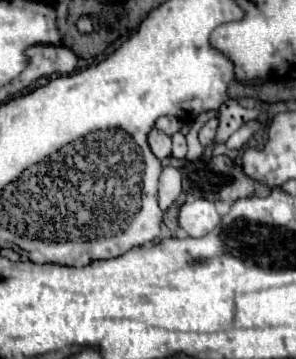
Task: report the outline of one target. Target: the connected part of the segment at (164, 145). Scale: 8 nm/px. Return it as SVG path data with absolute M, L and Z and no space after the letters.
M152 129L148 133L148 145L152 149L152 153L158 157L158 159L166 159L170 157L170 149L172 149L172 141L166 133L158 131L158 129Z

